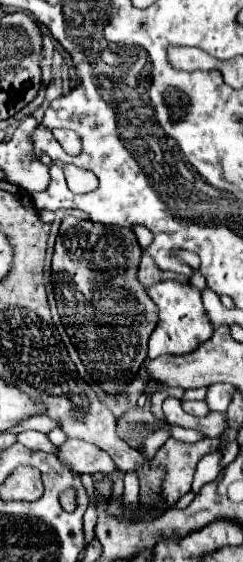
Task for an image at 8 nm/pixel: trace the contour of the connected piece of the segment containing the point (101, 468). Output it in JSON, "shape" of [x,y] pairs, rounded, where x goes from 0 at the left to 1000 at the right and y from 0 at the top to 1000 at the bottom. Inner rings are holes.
{"shape":[[[276,781],[251,795],[243,795],[243,810],[259,827],[309,835],[317,842],[366,842],[366,845],[449,845],[465,838],[481,838],[481,827],[465,824],[465,817],[449,813],[440,802],[407,799],[383,788],[358,788],[342,781]]]}

